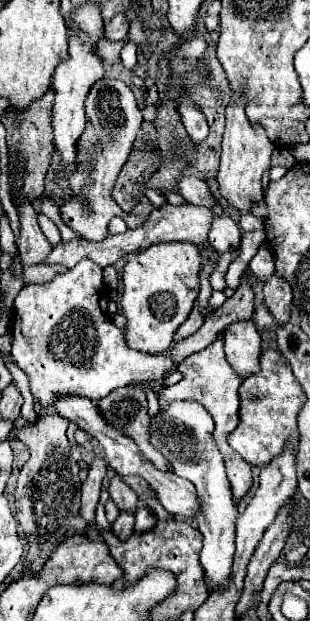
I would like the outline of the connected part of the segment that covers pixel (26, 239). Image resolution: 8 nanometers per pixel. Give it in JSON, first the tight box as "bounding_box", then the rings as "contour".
{"bounding_box":[18,206,52,266],"contour":[[[22,206],[22,210],[18,210],[18,214],[20,214],[18,248],[20,248],[22,264],[24,266],[40,266],[48,258],[52,244],[40,230],[38,214],[32,206]]]}

